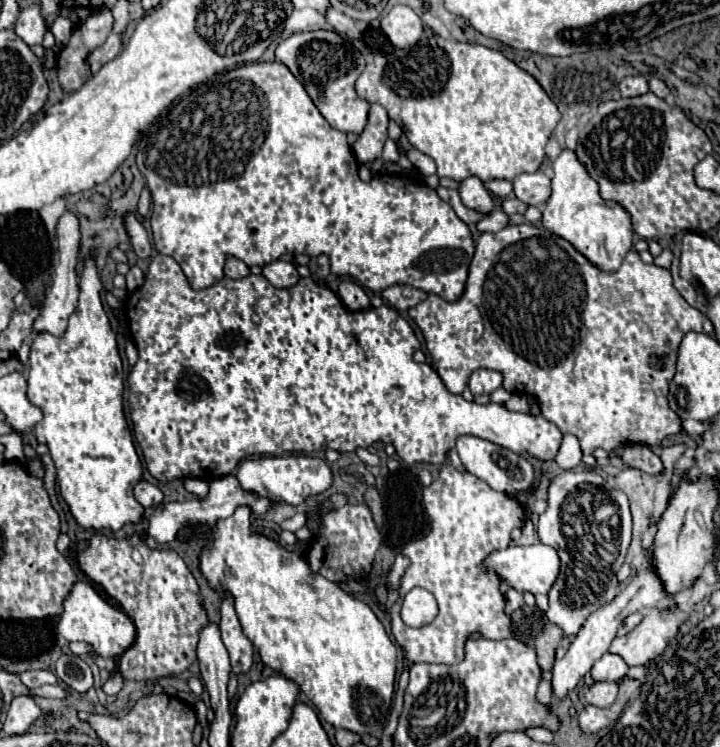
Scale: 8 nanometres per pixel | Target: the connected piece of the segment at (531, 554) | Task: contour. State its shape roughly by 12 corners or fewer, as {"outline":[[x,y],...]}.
{"outline":[[547,544],[493,552],[491,568],[511,588],[547,594],[559,554]]}

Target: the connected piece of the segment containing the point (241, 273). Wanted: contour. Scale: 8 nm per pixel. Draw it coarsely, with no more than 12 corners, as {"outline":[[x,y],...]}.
{"outline":[[229,258],[225,264],[227,278],[245,278],[251,272],[245,262]]}

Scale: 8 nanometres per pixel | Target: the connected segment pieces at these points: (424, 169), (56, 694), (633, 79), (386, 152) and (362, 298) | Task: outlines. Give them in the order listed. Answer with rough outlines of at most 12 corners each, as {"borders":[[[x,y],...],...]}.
{"borders":[[[417,148],[407,152],[421,176],[435,174],[435,160]],[[41,686],[35,696],[65,698],[67,692],[61,686]],[[627,76],[619,90],[623,98],[647,94],[645,76]],[[391,138],[385,142],[383,160],[399,160],[397,144]],[[353,280],[339,284],[339,296],[349,310],[369,306],[365,290]]]}

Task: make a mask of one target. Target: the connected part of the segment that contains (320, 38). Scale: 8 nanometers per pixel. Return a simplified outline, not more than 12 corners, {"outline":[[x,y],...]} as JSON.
{"outline":[[329,30],[283,40],[277,60],[331,128],[361,134],[363,54]]}

